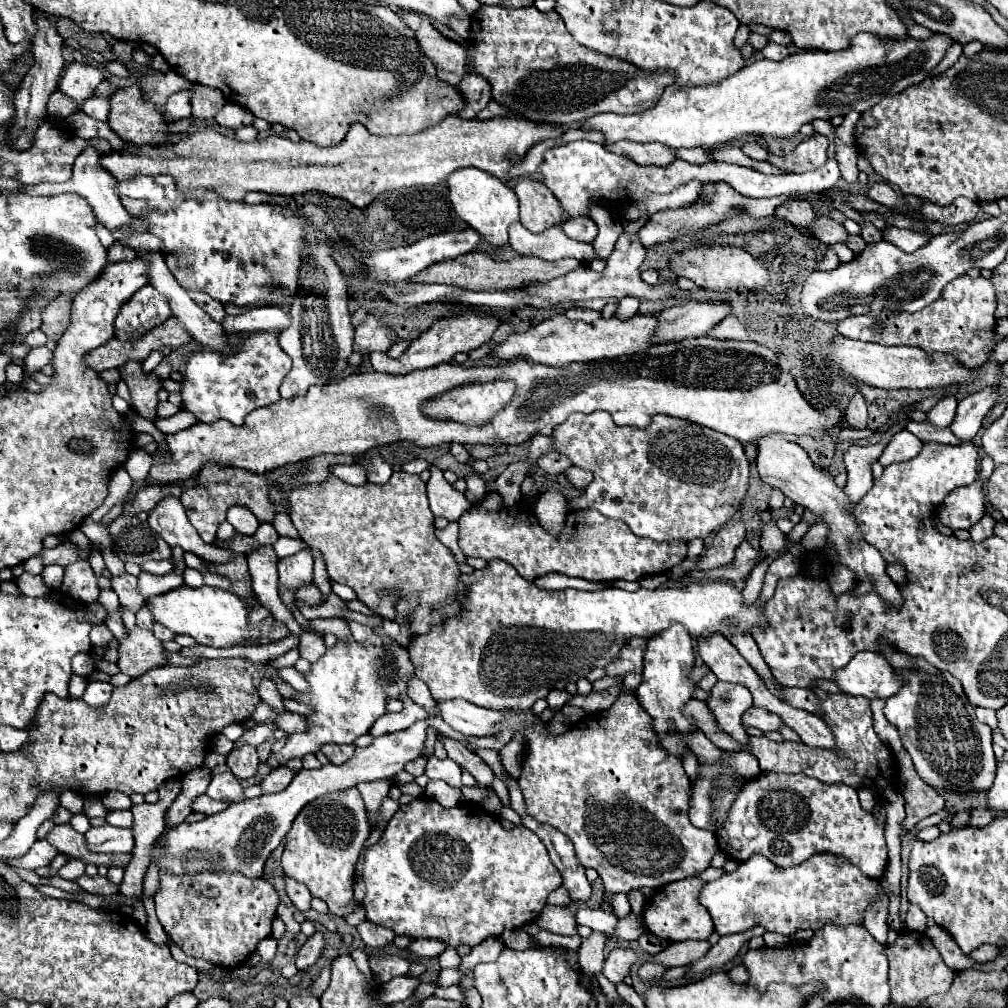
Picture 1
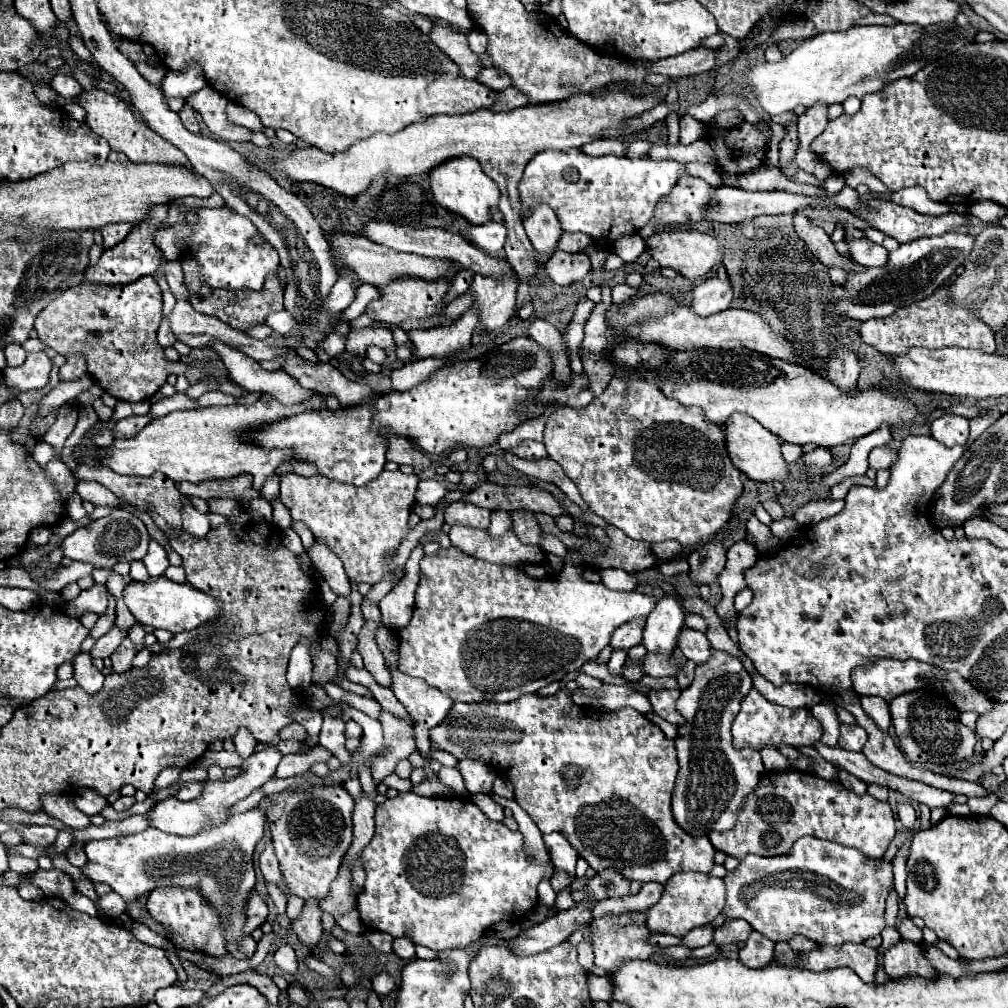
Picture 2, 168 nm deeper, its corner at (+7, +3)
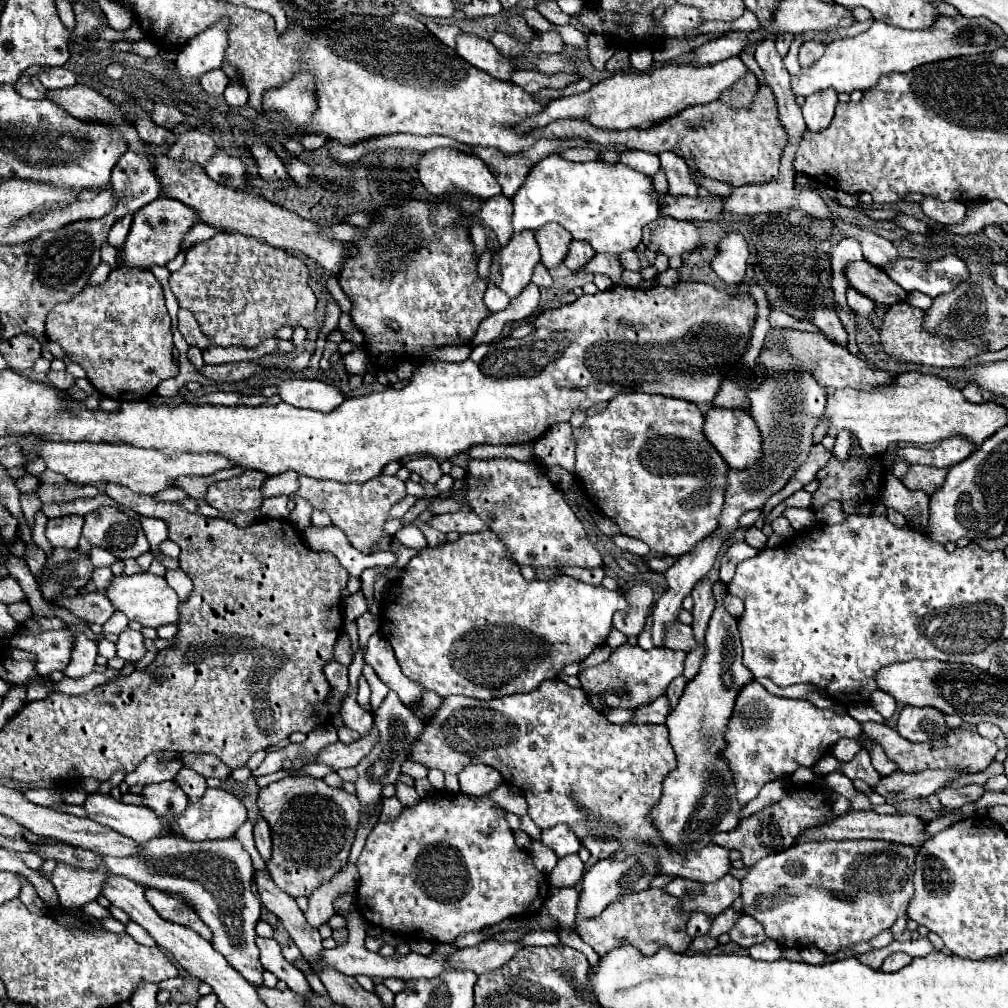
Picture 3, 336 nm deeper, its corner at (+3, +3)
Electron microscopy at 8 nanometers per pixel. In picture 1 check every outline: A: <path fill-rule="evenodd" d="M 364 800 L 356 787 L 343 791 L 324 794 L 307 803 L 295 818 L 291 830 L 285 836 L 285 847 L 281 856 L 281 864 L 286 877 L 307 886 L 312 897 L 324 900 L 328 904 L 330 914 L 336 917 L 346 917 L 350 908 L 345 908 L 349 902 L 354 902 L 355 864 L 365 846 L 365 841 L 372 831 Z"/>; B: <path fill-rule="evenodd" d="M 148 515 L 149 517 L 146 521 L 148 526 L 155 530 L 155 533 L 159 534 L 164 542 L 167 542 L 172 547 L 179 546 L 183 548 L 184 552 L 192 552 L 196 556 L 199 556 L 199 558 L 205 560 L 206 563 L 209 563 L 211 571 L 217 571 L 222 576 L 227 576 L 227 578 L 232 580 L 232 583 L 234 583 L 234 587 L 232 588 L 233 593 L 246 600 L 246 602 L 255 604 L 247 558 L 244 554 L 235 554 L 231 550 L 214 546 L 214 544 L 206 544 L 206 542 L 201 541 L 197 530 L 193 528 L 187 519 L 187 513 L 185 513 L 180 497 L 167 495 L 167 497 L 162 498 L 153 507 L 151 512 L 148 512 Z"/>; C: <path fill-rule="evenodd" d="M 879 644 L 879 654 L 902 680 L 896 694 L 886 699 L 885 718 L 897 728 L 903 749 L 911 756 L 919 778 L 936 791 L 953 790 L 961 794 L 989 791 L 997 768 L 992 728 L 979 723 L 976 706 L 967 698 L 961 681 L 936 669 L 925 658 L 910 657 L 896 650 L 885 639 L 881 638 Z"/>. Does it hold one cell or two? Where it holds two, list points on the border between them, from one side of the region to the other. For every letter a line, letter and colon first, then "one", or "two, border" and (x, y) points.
A: one
B: two, border (237, 554), (225, 563), (209, 563)
C: one

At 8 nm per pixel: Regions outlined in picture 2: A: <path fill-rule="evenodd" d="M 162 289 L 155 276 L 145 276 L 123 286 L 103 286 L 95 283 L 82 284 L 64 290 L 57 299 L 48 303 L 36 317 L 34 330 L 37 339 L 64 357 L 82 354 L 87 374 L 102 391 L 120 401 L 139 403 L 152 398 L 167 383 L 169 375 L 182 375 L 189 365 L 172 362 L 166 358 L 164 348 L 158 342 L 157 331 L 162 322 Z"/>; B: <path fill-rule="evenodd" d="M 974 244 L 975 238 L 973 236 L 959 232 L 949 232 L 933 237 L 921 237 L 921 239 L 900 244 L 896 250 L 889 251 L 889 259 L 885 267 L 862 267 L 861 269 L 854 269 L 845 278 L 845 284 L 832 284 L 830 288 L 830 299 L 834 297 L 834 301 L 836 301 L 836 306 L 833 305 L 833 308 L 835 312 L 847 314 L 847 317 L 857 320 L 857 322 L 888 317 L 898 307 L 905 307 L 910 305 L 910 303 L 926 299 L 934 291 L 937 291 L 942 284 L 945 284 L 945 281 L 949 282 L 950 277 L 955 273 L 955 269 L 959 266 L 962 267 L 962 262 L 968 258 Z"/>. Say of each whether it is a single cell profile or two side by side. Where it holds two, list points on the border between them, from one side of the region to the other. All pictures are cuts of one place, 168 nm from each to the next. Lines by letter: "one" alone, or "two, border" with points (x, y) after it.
A: one
B: one

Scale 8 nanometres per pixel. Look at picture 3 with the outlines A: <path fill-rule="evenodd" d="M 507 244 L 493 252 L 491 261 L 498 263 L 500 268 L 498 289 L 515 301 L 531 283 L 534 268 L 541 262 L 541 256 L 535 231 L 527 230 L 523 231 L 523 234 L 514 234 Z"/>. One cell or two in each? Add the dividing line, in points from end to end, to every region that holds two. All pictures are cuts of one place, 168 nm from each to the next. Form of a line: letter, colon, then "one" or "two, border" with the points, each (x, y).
A: one

